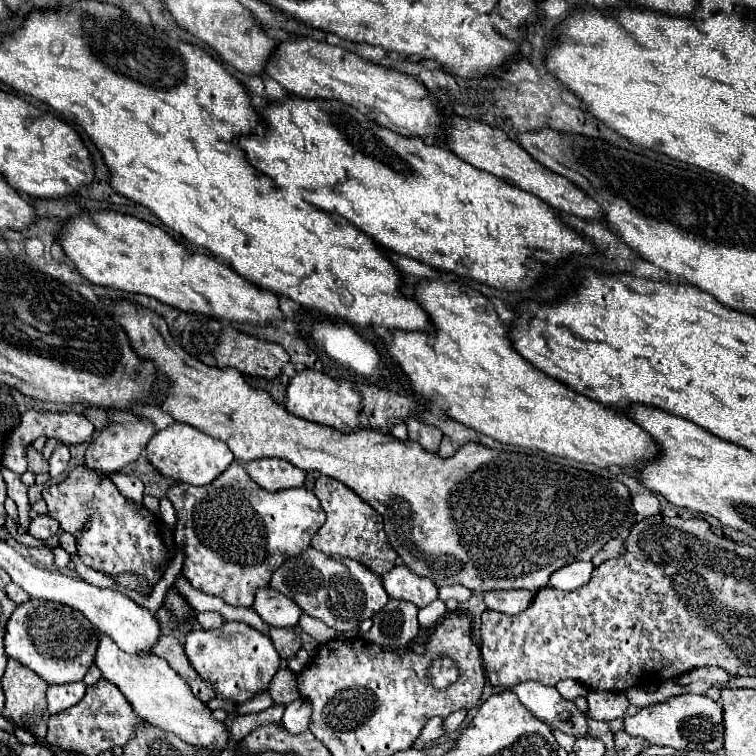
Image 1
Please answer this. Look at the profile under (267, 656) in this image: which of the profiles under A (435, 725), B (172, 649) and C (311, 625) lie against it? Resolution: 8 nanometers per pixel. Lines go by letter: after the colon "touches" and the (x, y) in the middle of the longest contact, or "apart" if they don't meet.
A: apart
B: touches (197, 672)
C: apart

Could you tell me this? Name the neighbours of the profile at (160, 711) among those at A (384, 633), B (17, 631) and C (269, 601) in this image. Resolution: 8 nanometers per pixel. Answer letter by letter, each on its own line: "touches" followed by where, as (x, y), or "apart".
A: apart
B: touches (96, 647)
C: apart

